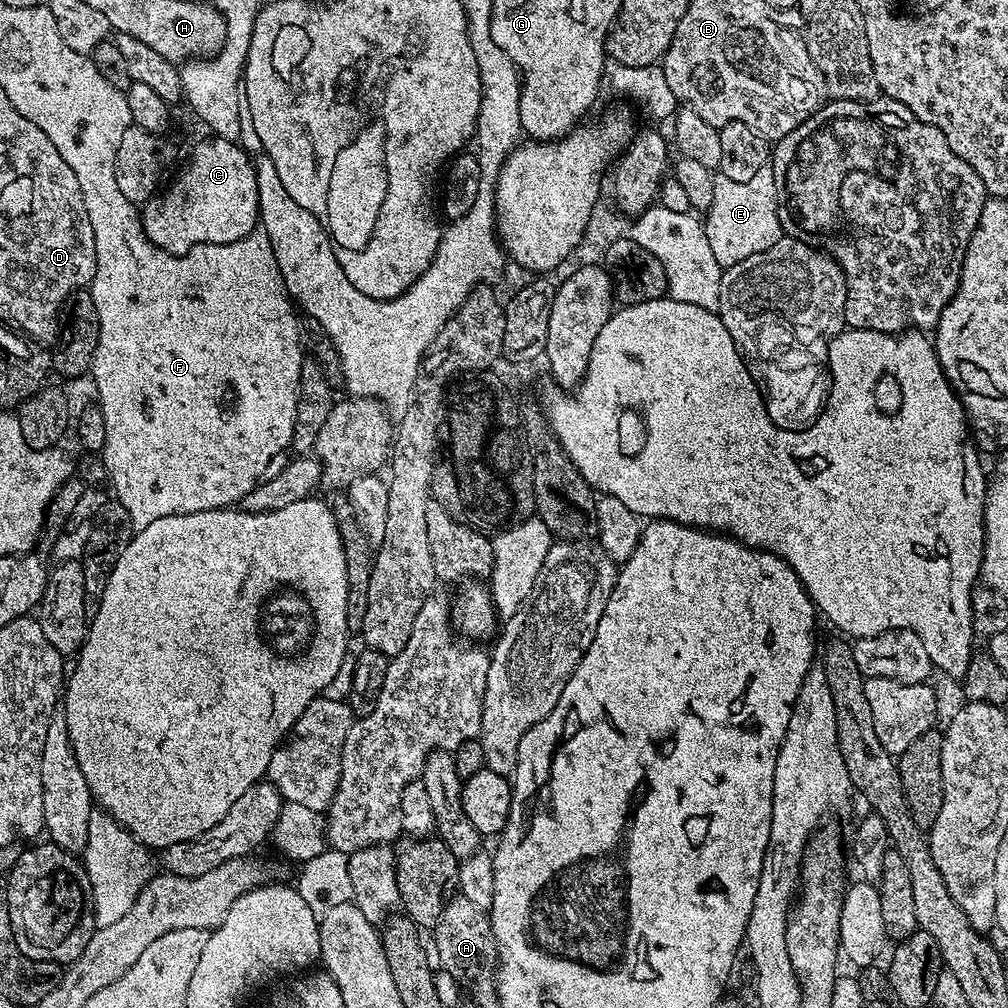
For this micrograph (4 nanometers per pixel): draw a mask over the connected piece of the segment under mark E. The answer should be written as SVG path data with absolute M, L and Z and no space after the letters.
M771 167L758 170L750 182L730 182L730 178L717 175L714 179L714 202L710 202L703 226L706 238L710 238L710 251L722 270L750 258L750 254L762 254L762 250L774 246L782 233Z

